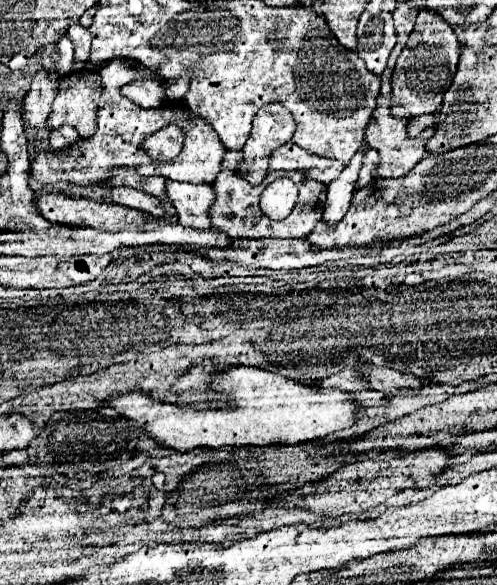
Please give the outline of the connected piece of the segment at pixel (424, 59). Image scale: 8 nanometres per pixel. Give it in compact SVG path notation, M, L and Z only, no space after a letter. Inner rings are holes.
M420 10L416 18L416 26L398 56L394 74L392 74L392 98L390 98L390 114L394 118L410 118L420 114L434 114L442 104L444 92L448 90L456 66L460 58L460 42L448 22L440 18L440 14L432 14L432 10Z

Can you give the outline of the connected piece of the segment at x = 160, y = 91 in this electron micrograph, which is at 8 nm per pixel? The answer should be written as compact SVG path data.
M134 80L121 89L121 93L142 108L156 108L164 102L164 80Z

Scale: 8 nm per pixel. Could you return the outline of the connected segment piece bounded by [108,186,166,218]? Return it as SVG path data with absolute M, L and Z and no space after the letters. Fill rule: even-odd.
M112 188L108 192L108 198L116 204L122 204L122 206L128 206L128 208L136 208L140 212L146 212L154 218L162 218L166 216L166 210L162 208L162 202L156 198L156 196L150 196L146 192L140 192L140 190L134 190L134 188Z

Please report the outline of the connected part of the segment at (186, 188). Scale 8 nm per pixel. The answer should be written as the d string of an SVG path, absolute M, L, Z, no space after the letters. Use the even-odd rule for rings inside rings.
M166 180L166 194L178 212L178 222L182 226L206 230L212 228L208 218L208 208L214 202L214 192L210 184L186 184Z

